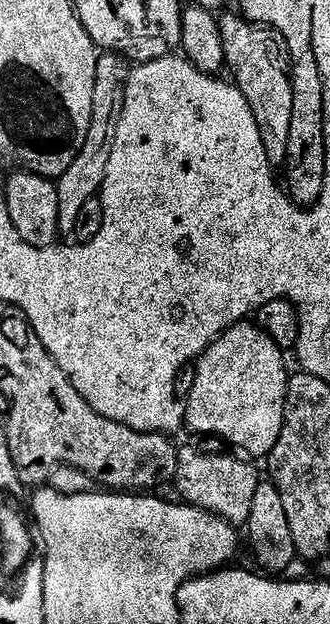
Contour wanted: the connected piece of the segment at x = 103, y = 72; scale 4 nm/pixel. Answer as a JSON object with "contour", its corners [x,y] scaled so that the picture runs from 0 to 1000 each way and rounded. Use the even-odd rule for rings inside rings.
{"contour":[[[315,83],[291,95],[285,173],[279,175],[279,197],[273,199],[273,212],[261,218],[261,231],[248,231],[248,244],[236,244],[224,263],[212,263],[212,269],[200,269],[200,276],[188,276],[188,282],[167,287],[170,306],[176,308],[176,359],[182,361],[185,370],[206,372],[206,369],[233,367],[242,362],[248,333],[261,333],[261,321],[294,316],[309,301],[309,295],[321,288],[321,263],[333,263],[333,244],[345,237],[352,200],[370,186],[370,173],[382,160],[382,135],[388,133],[391,117],[394,101],[370,87]]]}

